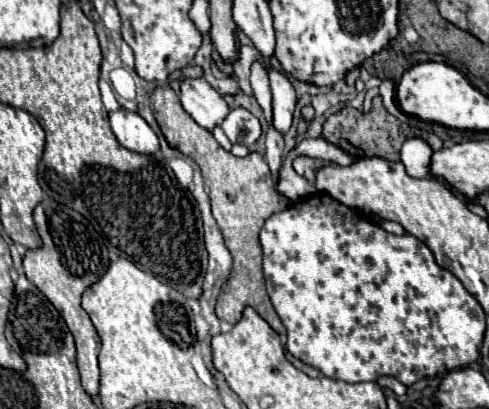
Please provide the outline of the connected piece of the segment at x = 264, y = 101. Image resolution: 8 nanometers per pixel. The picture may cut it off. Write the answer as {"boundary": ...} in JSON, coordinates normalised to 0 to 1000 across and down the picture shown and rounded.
{"boundary":[[[530,147],[517,152],[513,161],[513,215],[517,215],[517,230],[530,249],[530,259],[538,264],[546,293],[554,298],[554,220],[550,220],[550,186],[542,176],[542,166],[534,161]]]}

